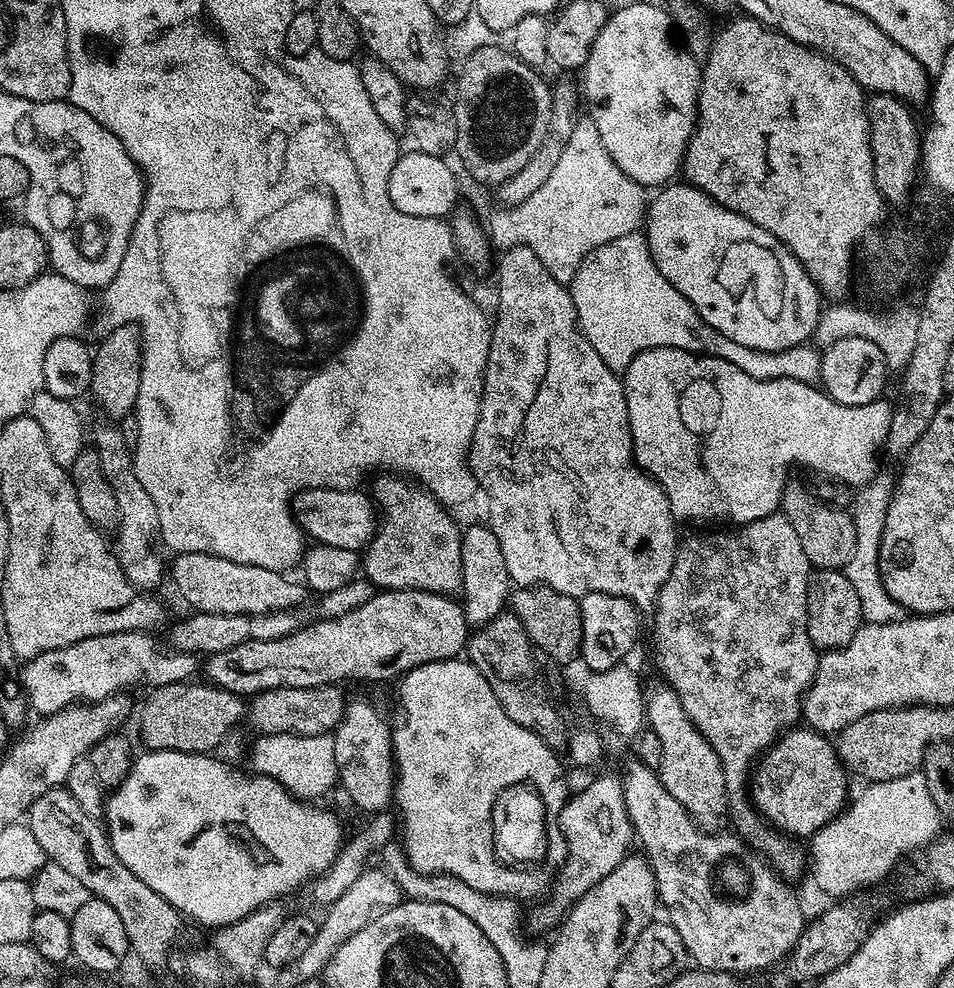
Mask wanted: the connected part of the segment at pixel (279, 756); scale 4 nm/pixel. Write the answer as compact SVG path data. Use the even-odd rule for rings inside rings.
M260 734L252 744L248 760L257 776L269 776L301 799L316 802L319 796L331 793L337 787L338 777L334 762L334 742L331 735L290 736L287 734ZM332 788L332 789L331 789Z

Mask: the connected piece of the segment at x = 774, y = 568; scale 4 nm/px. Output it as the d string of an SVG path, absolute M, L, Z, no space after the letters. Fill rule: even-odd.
M773 514L761 520L751 520L748 524L739 525L742 534L735 536L732 533L732 542L728 538L728 552L734 554L730 556L728 564L724 562L726 558L720 558L718 554L722 552L722 544L718 542L722 538L710 538L710 530L699 536L688 536L679 541L676 546L676 561L672 567L672 572L666 578L666 582L660 588L656 596L656 603L652 616L652 656L656 659L656 668L664 675L663 683L672 688L682 702L682 710L694 722L694 726L710 742L712 749L718 754L720 765L724 768L724 777L729 789L736 790L744 784L744 775L749 775L750 769L757 763L758 757L768 751L773 740L777 740L781 732L788 731L801 719L802 701L804 693L812 684L812 679L816 673L816 661L818 659L818 649L810 642L808 633L808 611L806 610L806 594L808 593L808 577L810 575L810 565L806 554L802 550L802 542L798 542L798 534L794 531L794 526L782 514Z

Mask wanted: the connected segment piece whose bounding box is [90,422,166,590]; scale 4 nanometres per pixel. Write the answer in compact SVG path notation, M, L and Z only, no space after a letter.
M104 422L90 428L90 440L94 445L98 460L102 462L102 474L106 482L110 482L110 490L114 490L114 498L118 502L118 527L114 535L114 551L126 578L137 590L156 590L160 583L166 580L166 564L156 557L152 549L152 536L157 535L160 523L158 522L158 506L154 506L154 498L146 494L146 486L138 482L134 448L126 444L122 438L119 423Z

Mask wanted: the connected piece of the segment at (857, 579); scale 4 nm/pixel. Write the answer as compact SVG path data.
M878 474L869 484L863 485L855 493L854 503L850 508L856 541L854 542L854 554L850 554L850 562L844 564L842 571L846 578L850 578L850 586L854 586L858 594L858 602L862 602L864 620L869 624L889 624L895 620L905 619L906 616L906 609L898 602L894 602L890 594L886 594L886 586L882 582L880 573L882 530L886 526L886 510L892 501L893 487L893 477Z

